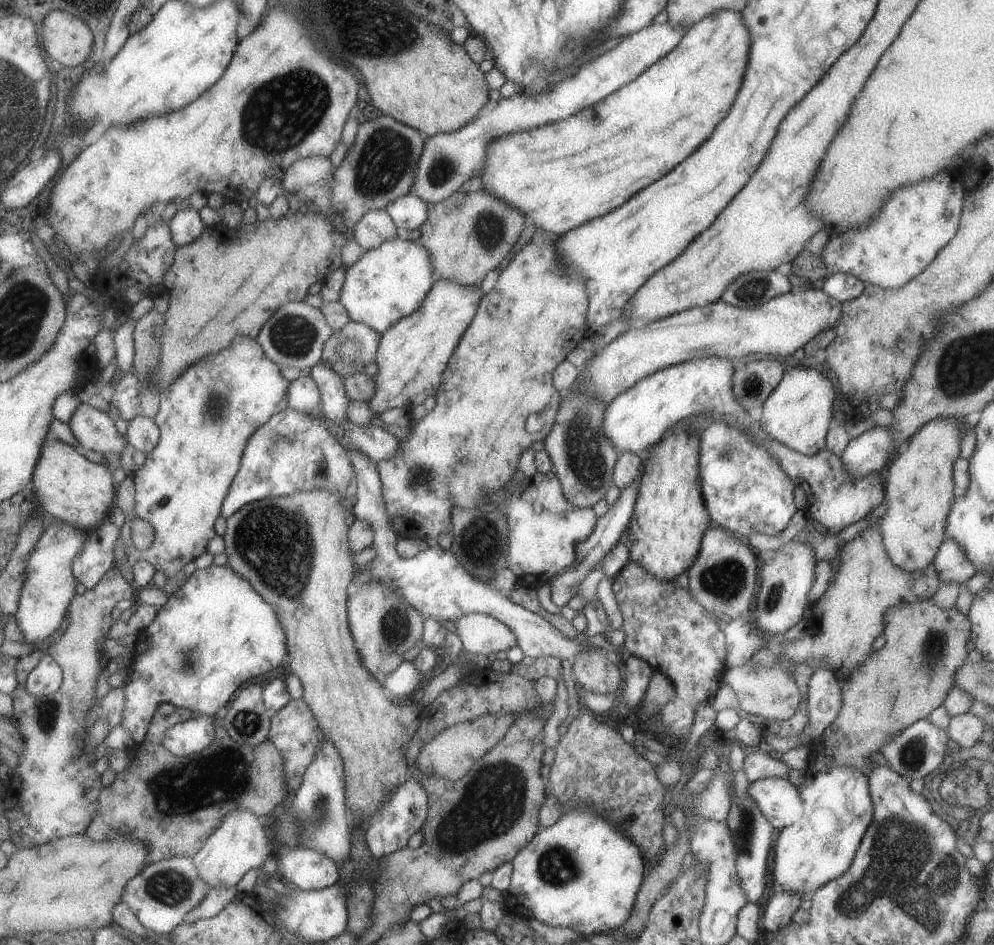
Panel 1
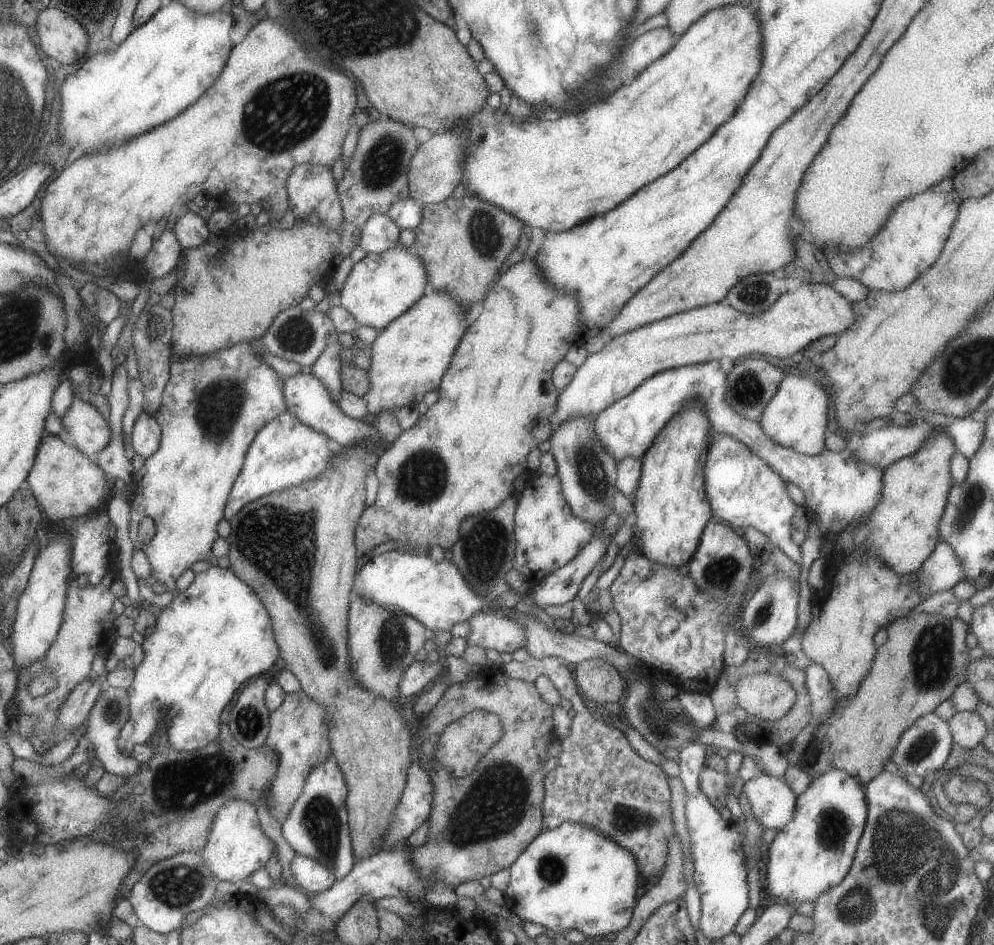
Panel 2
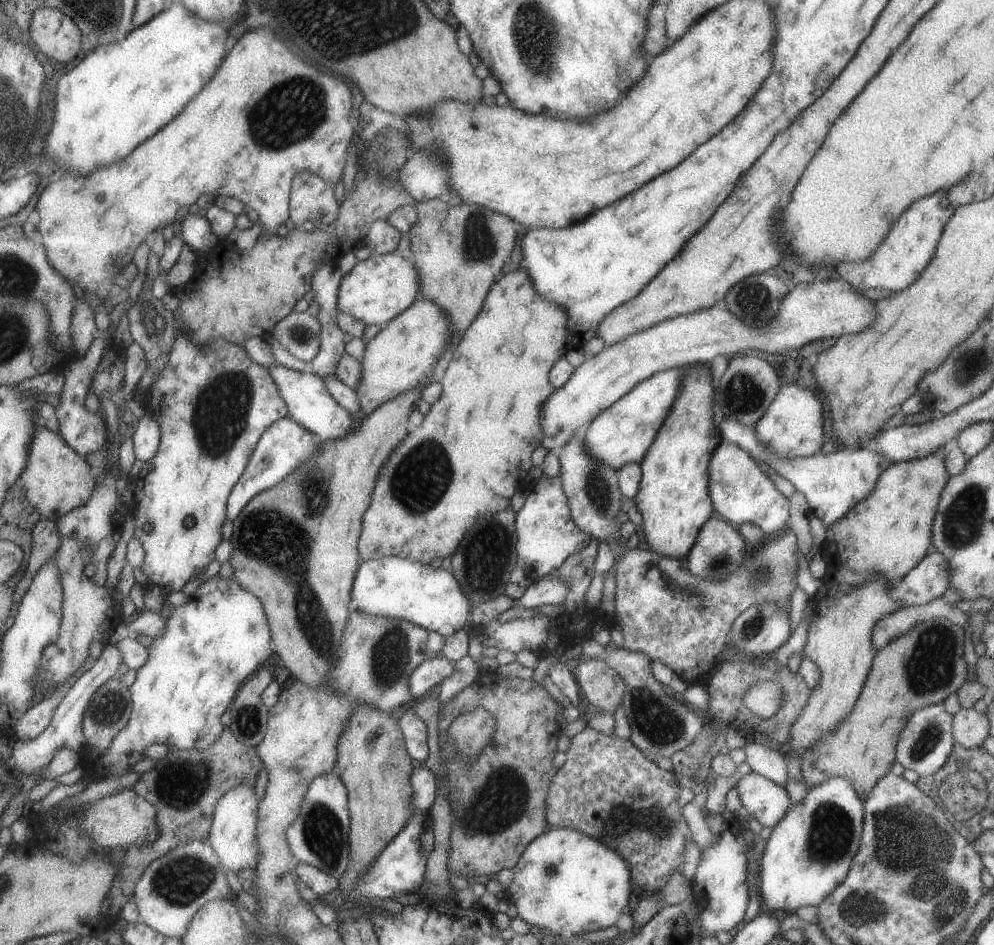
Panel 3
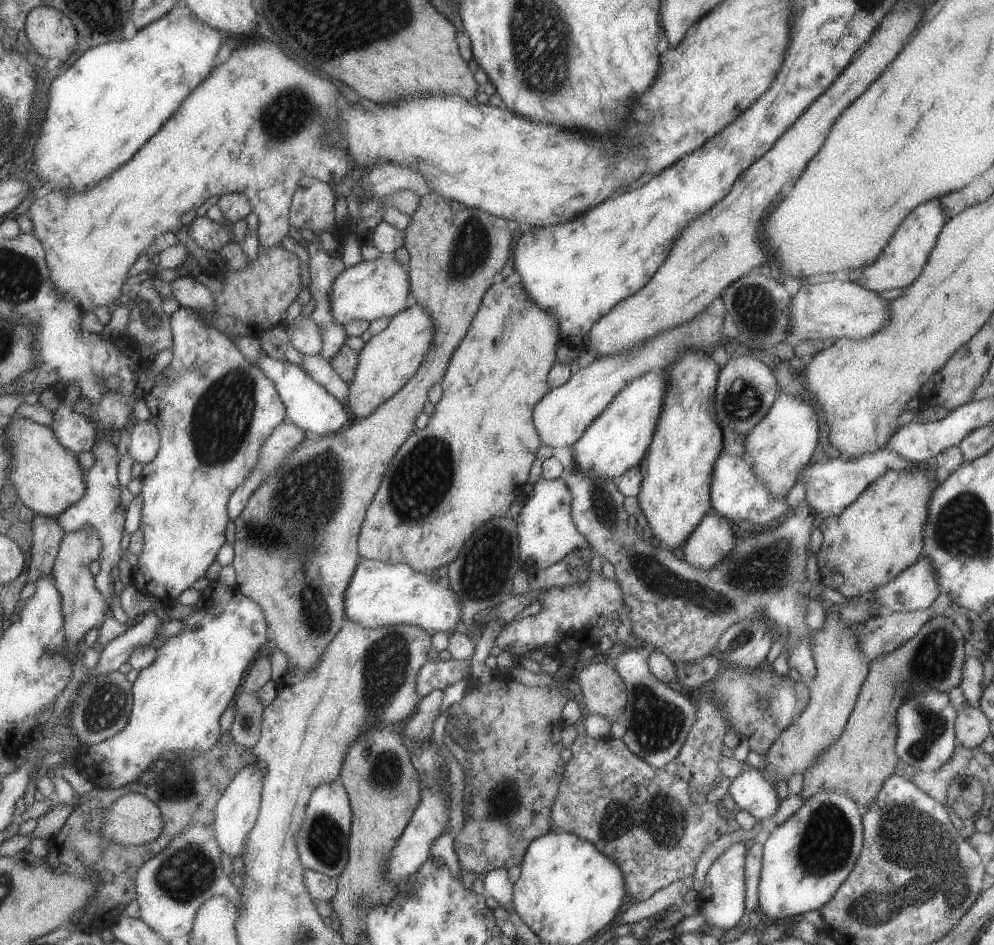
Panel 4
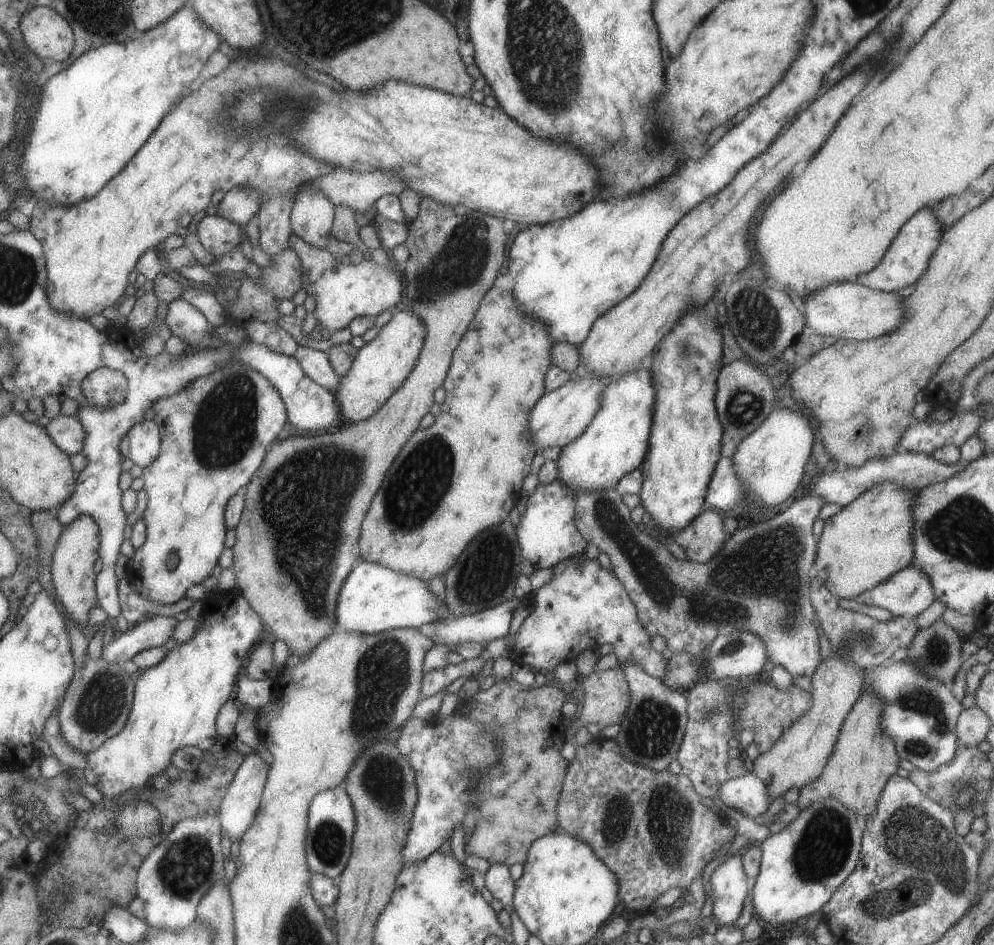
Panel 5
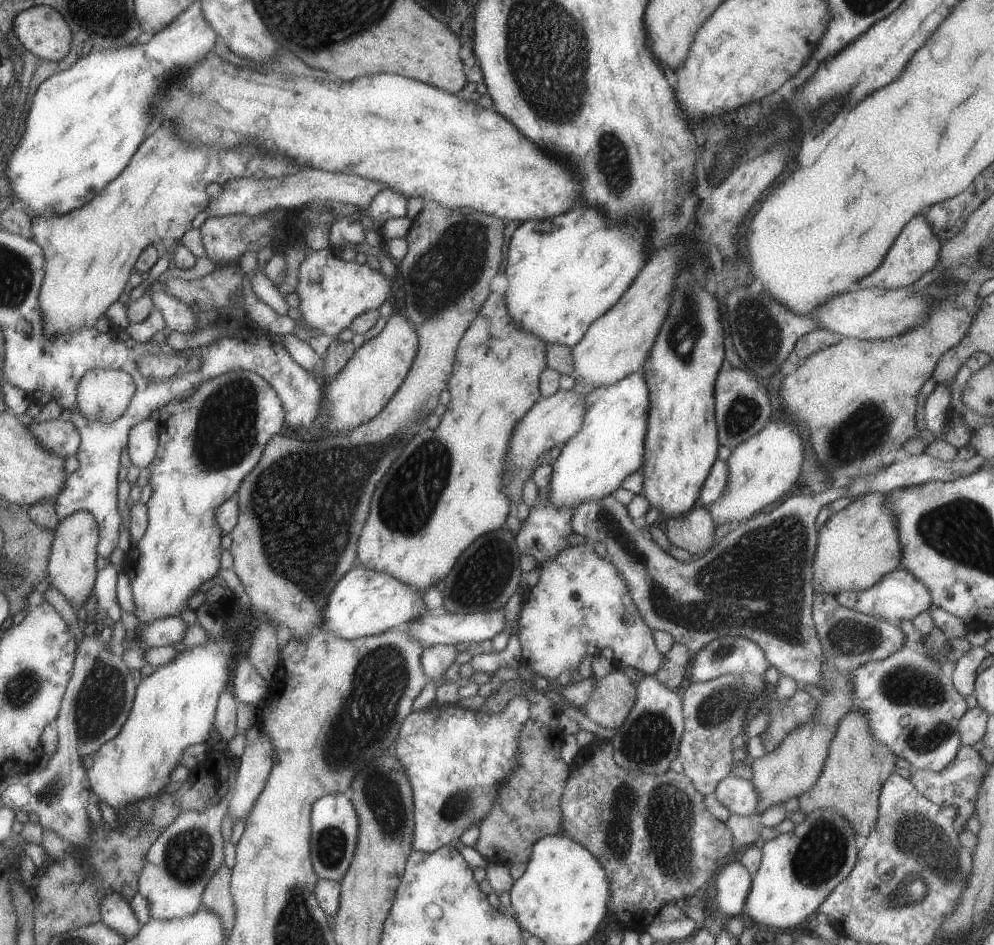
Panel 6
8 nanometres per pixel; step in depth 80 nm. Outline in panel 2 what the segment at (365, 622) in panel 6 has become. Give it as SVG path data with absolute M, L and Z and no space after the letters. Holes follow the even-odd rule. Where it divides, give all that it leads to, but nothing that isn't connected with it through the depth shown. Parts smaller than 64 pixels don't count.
M399 551L384 552L383 554L370 559L363 559L360 562L356 578L361 582L359 590L357 590L357 597L361 596L365 602L373 602L383 606L385 610L393 608L393 610L401 610L407 616L415 618L419 624L427 630L443 630L443 632L450 632L451 626L454 624L465 622L473 614L479 613L486 607L494 605L493 598L489 596L479 596L477 592L473 592L461 572L455 568L453 562L449 562L443 558L440 562L432 560L427 555L404 555Z

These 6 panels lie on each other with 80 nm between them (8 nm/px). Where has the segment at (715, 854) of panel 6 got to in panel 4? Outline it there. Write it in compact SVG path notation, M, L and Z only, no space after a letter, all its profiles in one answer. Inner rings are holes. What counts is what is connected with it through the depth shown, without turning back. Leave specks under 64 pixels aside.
M582 733L575 738L573 744L571 744L570 751L571 758L564 763L563 773L559 778L559 784L557 784L557 794L555 794L553 804L551 804L551 810L549 810L552 827L554 830L572 833L579 836L579 838L587 840L587 842L591 842L603 856L607 856L609 860L613 860L613 862L621 868L623 882L625 882L625 891L630 896L630 903L644 901L654 892L667 887L672 882L687 878L687 876L692 876L701 850L703 850L707 844L715 842L722 834L727 833L728 827L726 820L721 818L718 814L718 804L706 802L700 806L695 805L692 800L694 793L685 780L666 772L664 769L657 769L653 768L653 766L649 766L645 760L641 760L641 758L637 758L635 754L629 752L627 746L625 746L620 739L615 740L615 738L610 736L595 739Z

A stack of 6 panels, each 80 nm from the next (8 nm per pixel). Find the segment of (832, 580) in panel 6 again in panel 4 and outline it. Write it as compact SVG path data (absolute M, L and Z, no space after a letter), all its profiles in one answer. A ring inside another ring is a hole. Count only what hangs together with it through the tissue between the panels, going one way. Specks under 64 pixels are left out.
M928 464L927 467L913 467L910 472L888 470L871 482L857 500L851 502L839 516L825 518L821 522L819 529L823 534L823 542L817 550L816 564L820 582L824 586L843 595L845 599L857 598L891 582L921 558L923 526L927 522L927 502L929 494L938 485L935 469L933 464Z

